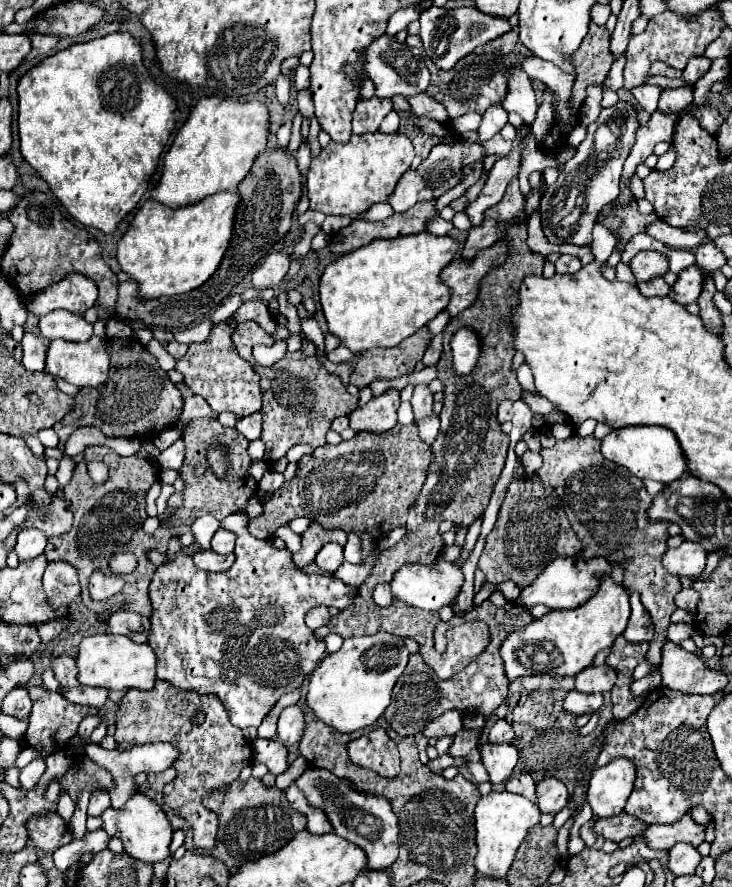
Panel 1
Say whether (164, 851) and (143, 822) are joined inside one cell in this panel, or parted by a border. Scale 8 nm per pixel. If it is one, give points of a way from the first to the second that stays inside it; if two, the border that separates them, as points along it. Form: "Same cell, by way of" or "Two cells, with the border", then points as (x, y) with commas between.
Same cell, by way of (152, 839)

